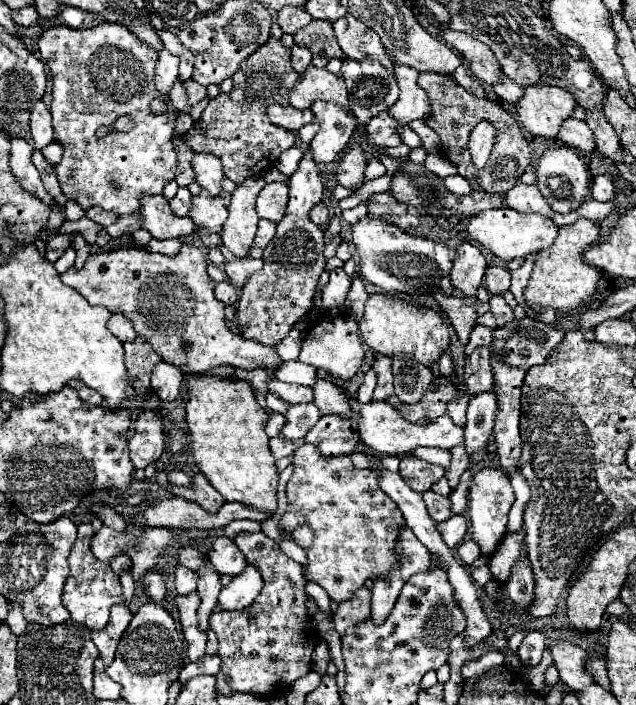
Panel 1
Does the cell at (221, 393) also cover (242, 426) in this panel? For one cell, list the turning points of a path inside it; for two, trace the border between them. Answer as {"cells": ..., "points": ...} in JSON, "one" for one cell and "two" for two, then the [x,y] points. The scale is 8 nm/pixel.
{"cells":"one","points":[[224,414]]}

